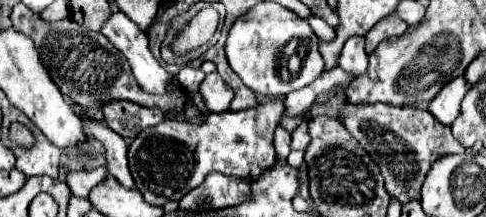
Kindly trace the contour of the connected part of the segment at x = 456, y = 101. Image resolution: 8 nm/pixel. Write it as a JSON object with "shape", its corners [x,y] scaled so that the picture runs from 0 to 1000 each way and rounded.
{"shape":[[[957,355],[932,364],[932,373],[920,382],[920,401],[912,401],[912,419],[903,419],[903,438],[883,475],[879,512],[887,512],[887,530],[891,530],[895,548],[903,548],[903,567],[928,576],[928,567],[944,539],[944,484],[949,484],[957,429],[961,429]]]}

